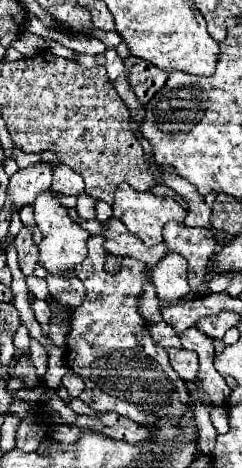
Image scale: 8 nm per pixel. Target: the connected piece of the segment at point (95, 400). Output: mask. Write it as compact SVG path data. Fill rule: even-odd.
M91 235L87 239L89 253L85 261L77 265L77 273L75 273L83 281L87 289L87 297L79 307L69 309L67 313L69 331L71 331L67 335L67 363L85 383L81 401L87 403L97 413L115 411L137 421L139 425L147 425L149 421L153 421L153 417L169 417L169 413L185 413L185 397L189 397L187 385L185 381L181 381L181 377L177 377L177 373L169 365L167 351L153 343L153 339L149 337L147 323L139 315L139 295L145 279L151 277L149 273L151 267L147 267L137 259L123 257L121 273L117 275L105 273L105 257L109 253L103 249L103 241L105 241L103 235Z

